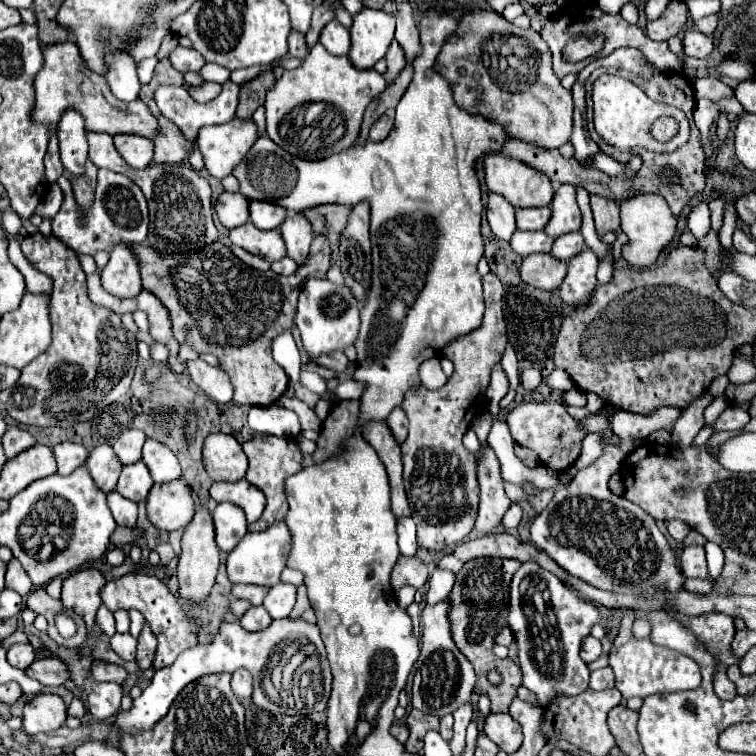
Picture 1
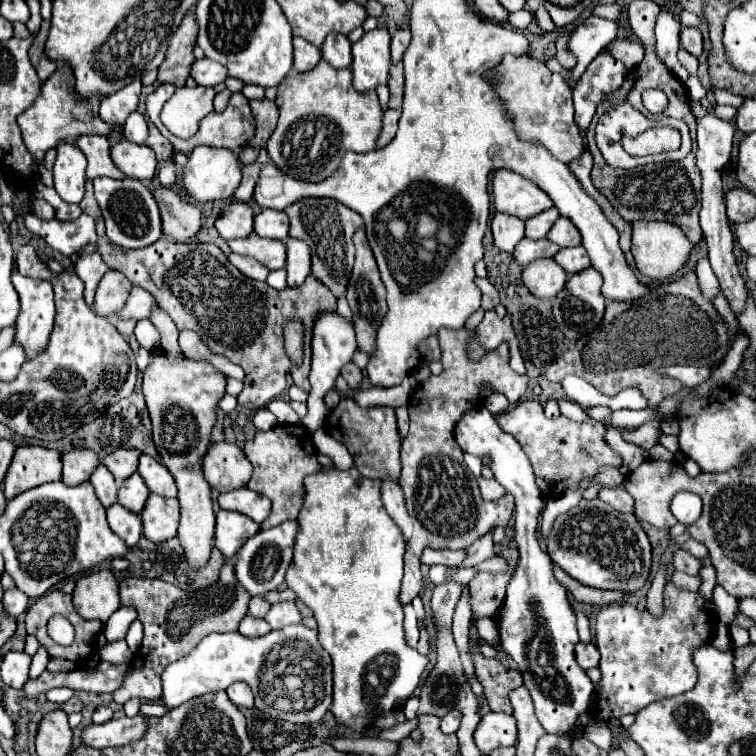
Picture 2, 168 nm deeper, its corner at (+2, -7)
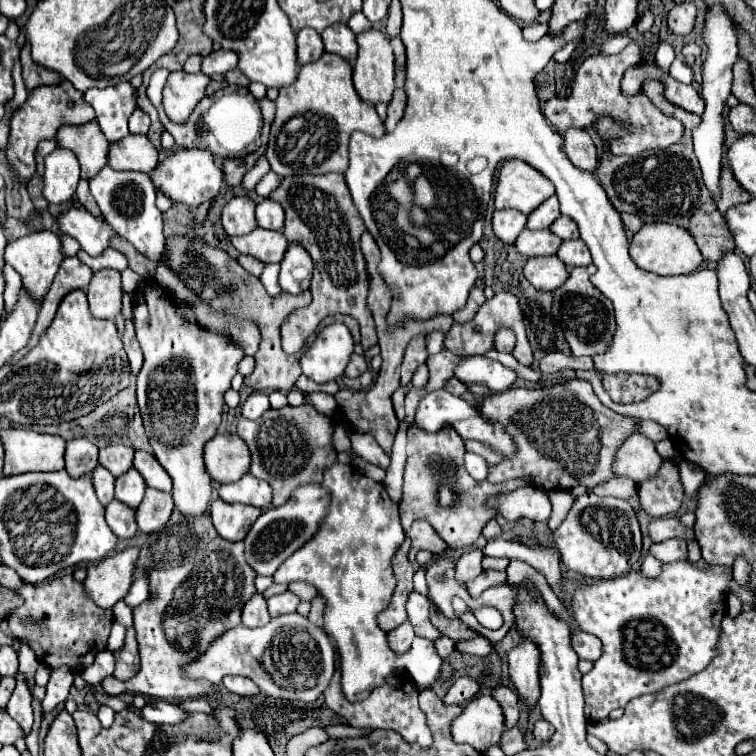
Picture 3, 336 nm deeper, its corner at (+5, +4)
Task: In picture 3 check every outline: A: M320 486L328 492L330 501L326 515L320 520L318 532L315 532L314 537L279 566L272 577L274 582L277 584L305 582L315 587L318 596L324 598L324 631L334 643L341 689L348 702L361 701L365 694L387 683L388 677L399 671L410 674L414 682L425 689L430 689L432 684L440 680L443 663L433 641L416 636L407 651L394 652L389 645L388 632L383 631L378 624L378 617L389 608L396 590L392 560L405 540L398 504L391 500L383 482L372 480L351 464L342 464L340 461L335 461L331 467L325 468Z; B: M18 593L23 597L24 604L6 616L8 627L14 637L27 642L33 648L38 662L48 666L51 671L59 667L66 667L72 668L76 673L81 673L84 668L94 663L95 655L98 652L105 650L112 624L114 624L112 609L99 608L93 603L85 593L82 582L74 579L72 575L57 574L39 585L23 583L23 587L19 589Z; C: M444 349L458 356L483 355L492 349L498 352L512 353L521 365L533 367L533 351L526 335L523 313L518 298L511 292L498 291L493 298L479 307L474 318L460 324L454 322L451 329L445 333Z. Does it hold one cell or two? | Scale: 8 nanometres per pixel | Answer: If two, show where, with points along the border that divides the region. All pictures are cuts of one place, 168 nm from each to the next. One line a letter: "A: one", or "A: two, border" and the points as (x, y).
A: one
B: one
C: two, border (494, 348), (494, 334), (504, 326), (509, 328), (515, 335), (512, 352)

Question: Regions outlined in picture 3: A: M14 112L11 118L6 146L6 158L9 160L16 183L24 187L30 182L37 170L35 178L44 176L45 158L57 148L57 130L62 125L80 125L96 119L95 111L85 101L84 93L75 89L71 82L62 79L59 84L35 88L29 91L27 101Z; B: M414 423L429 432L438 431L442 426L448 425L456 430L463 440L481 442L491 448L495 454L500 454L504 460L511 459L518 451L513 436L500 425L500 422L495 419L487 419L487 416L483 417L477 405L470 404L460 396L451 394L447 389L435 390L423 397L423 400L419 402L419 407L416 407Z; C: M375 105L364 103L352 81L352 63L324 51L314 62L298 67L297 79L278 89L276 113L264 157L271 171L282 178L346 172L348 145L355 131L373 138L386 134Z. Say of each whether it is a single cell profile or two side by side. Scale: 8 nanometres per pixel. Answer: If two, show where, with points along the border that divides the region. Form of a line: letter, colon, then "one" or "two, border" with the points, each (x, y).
A: two, border (55, 140), (45, 139), (36, 146), (34, 154), (36, 169)
B: one
C: one

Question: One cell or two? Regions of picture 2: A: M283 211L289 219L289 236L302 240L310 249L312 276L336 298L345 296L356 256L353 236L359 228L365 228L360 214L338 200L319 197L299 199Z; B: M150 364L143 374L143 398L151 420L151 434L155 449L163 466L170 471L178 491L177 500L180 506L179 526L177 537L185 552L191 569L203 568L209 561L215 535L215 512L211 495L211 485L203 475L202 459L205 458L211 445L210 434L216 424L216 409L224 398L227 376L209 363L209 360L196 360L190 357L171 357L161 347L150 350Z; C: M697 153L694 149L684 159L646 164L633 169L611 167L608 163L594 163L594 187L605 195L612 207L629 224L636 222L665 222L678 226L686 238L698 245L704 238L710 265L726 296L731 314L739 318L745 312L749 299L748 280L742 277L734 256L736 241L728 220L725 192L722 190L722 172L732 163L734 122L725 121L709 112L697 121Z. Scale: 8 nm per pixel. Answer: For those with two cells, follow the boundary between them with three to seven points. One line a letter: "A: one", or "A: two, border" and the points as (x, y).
A: one
B: one
C: two, border (696, 163), (695, 165), (700, 171), (701, 179), (698, 223), (703, 237)

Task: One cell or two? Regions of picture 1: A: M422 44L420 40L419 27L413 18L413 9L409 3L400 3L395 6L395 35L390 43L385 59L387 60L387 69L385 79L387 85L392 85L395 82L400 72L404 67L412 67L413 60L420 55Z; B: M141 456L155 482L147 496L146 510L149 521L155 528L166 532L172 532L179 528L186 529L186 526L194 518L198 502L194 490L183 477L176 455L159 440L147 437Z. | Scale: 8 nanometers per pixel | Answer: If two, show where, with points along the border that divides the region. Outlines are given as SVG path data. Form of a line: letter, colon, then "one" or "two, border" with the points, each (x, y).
A: two, border (393, 41), (403, 52), (407, 66)
B: two, border (182, 477), (168, 480), (155, 483)

